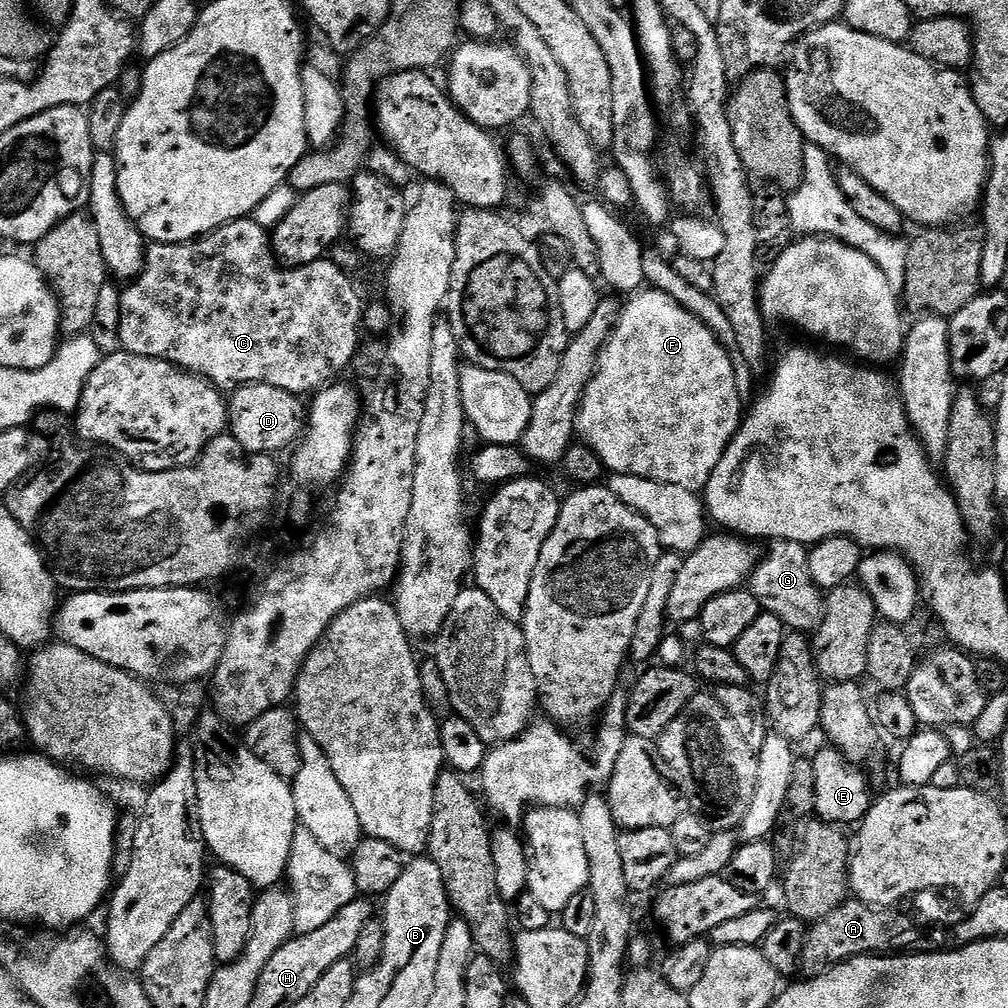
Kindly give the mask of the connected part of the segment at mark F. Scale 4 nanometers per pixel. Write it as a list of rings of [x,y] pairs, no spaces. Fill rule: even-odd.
[[[644,290],[633,295],[629,304],[625,303],[620,310],[620,318],[616,321],[616,329],[606,346],[600,351],[600,358],[596,361],[596,372],[591,382],[586,386],[584,397],[580,399],[580,410],[576,413],[576,431],[579,439],[588,445],[594,454],[603,462],[605,469],[612,474],[634,474],[638,478],[650,478],[670,486],[682,486],[682,490],[699,493],[710,482],[710,474],[722,462],[722,454],[735,438],[740,428],[742,407],[735,389],[735,374],[732,369],[732,359],[728,351],[714,338],[714,334],[694,314],[690,314],[674,298],[655,290]]]

